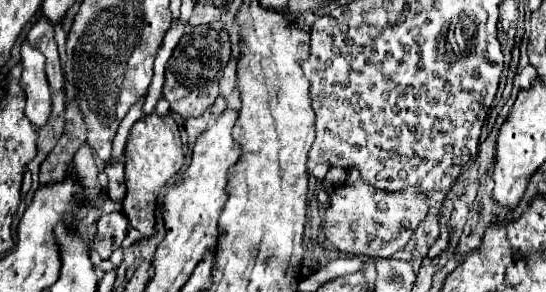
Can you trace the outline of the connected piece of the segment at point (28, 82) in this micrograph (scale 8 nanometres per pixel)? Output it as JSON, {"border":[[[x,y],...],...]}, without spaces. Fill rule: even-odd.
{"border":[[[29,42],[21,46],[21,88],[27,96],[25,114],[35,128],[41,128],[51,114],[51,88],[45,78],[45,60],[39,50],[35,50]]]}

